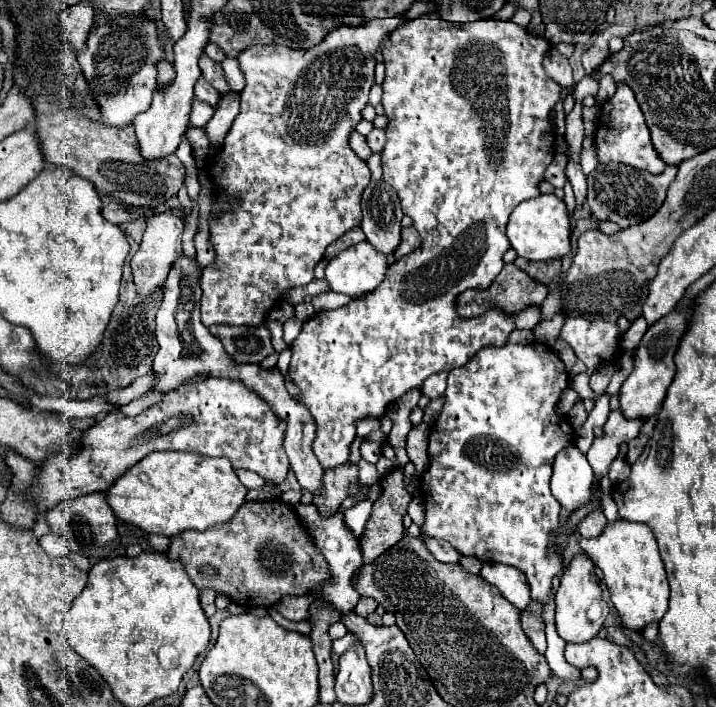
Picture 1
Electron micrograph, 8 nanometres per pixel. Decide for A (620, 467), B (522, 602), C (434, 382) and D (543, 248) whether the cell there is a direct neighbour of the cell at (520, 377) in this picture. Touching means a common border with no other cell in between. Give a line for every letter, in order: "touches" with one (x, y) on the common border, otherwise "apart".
A: apart
B: touches (517, 569)
C: touches (446, 384)
D: apart

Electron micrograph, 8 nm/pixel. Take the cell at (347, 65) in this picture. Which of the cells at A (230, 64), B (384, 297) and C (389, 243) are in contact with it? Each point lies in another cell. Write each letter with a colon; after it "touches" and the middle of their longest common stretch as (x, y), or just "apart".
A: touches (241, 73)
B: touches (391, 32)
C: touches (360, 203)

